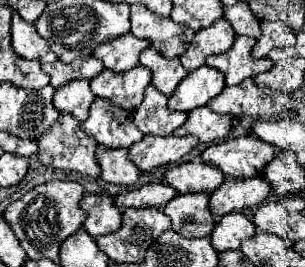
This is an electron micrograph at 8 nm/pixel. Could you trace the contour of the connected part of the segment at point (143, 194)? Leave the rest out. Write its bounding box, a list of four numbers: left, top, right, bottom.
[115,184,179,208]

